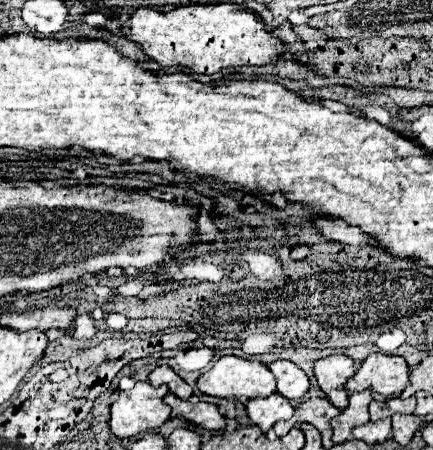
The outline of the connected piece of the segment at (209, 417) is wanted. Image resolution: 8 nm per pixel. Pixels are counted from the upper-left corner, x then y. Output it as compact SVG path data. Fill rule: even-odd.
M166 394L164 402L172 408L172 414L180 420L188 420L188 422L208 428L208 430L222 430L226 426L224 416L218 412L218 408L214 404L180 400L174 394Z

